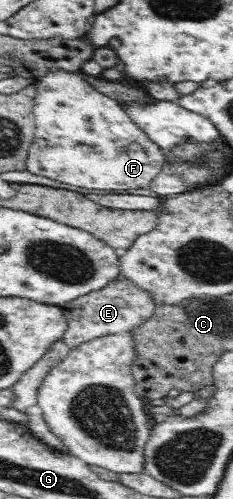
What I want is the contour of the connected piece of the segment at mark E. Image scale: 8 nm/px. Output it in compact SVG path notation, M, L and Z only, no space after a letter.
M118 275L99 290L83 294L80 298L61 306L63 317L65 317L65 332L63 332L62 339L71 349L89 339L108 334L129 333L133 326L137 326L143 319L149 318L154 313L156 306L156 300L153 299L151 290L143 290L124 275Z

